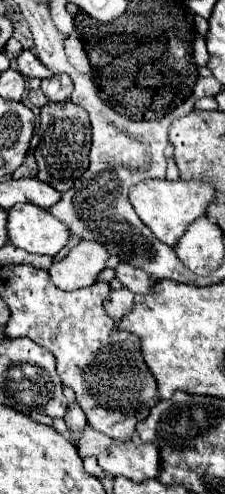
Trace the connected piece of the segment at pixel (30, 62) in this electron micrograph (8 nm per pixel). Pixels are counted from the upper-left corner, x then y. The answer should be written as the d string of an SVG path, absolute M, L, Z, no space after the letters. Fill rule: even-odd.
M23 50L17 56L17 68L27 78L31 78L31 76L35 76L35 78L49 78L49 76L53 76L53 72L35 54L31 54L29 50Z

